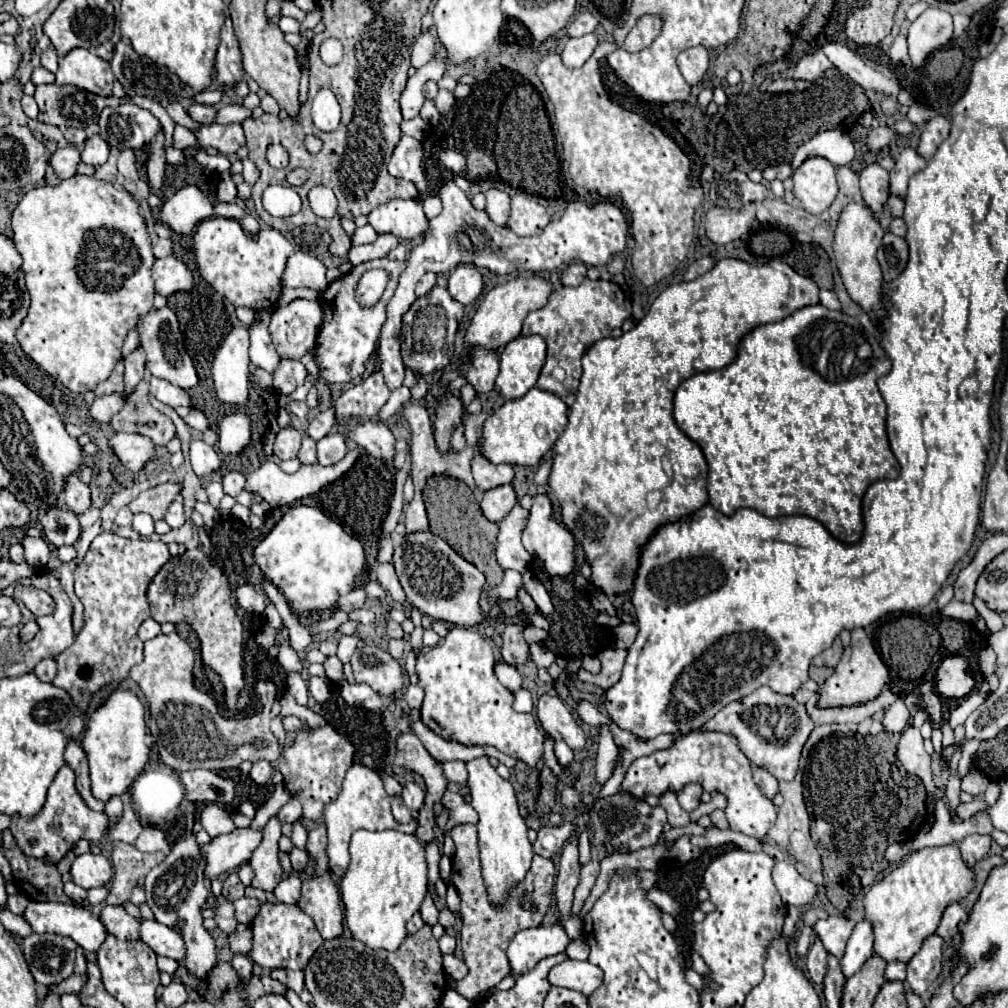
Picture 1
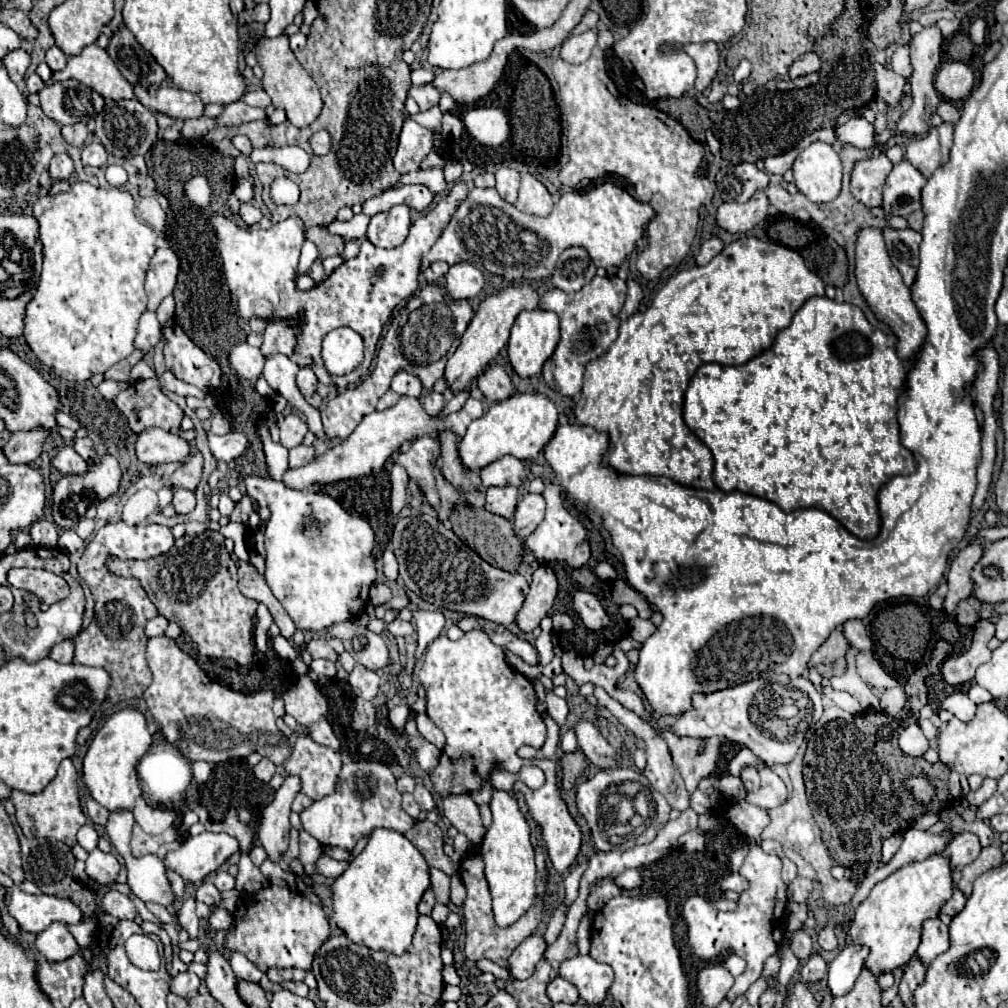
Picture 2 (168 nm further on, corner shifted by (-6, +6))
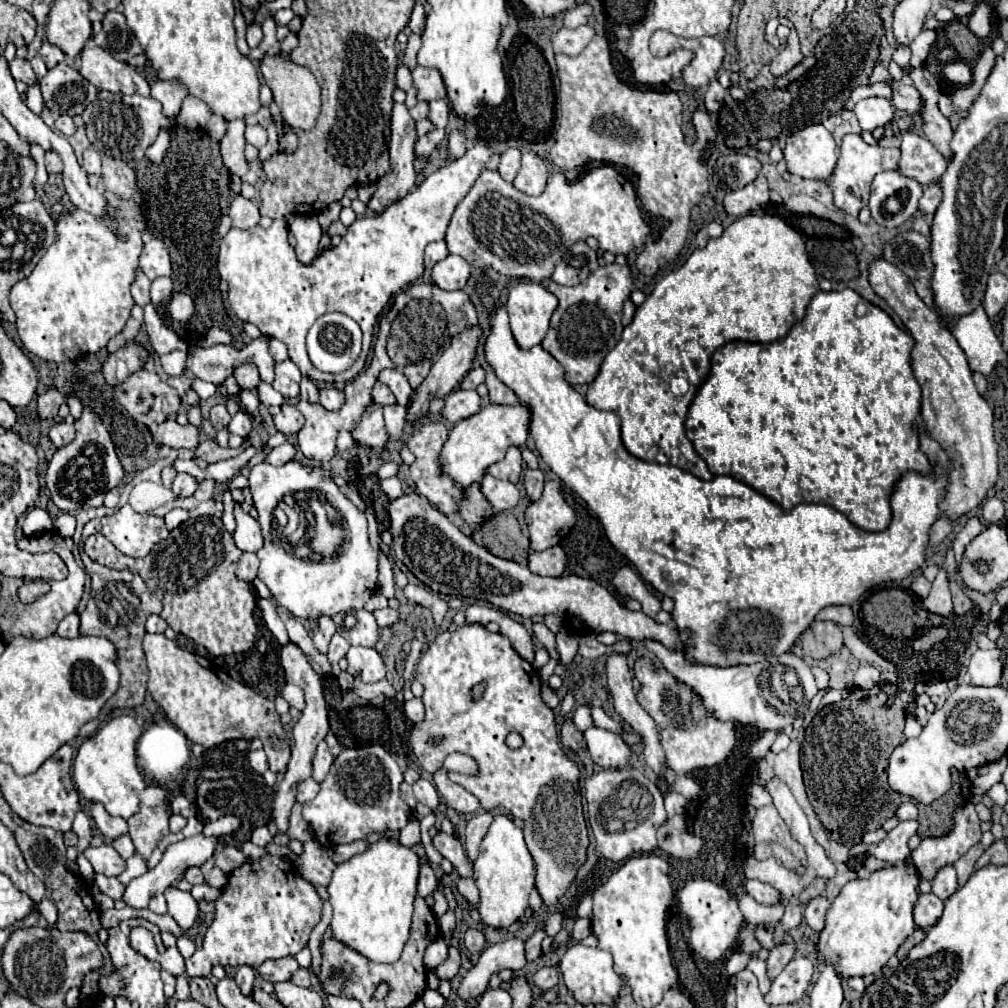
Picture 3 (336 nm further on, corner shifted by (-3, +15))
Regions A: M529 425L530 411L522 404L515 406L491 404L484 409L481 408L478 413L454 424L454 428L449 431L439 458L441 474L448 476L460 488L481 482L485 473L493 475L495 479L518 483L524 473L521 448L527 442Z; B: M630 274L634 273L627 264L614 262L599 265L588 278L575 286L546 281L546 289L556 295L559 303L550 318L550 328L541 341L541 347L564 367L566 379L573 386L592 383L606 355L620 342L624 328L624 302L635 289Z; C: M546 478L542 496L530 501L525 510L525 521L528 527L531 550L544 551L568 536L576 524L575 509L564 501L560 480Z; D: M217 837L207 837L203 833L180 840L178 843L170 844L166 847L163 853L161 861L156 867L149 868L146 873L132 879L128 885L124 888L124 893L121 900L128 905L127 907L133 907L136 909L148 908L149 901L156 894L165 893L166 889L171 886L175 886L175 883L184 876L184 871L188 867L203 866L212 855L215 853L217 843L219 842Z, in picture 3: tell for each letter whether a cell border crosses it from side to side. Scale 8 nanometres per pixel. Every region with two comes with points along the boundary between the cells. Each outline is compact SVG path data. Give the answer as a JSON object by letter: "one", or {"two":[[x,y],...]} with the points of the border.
{"A":{"two":[[520,448],[511,445],[504,453],[504,456],[494,462],[486,470],[487,472]]},"B":"one","C":"one","D":"one"}

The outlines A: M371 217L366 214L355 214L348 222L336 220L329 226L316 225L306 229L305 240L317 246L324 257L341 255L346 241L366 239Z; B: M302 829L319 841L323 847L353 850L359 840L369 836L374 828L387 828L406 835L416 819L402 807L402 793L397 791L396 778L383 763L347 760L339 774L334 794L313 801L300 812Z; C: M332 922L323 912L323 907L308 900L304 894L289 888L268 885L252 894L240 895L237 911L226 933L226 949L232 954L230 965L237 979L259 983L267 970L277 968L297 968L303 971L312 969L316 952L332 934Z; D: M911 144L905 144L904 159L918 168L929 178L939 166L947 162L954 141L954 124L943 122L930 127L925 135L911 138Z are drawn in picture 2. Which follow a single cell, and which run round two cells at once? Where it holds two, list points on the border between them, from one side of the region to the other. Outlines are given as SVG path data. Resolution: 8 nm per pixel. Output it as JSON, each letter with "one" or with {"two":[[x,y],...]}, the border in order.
{"A":{"two":[[325,227],[338,234],[345,241]]},"B":"one","C":{"two":[[232,953],[234,950],[242,951],[264,972]]},"D":"one"}

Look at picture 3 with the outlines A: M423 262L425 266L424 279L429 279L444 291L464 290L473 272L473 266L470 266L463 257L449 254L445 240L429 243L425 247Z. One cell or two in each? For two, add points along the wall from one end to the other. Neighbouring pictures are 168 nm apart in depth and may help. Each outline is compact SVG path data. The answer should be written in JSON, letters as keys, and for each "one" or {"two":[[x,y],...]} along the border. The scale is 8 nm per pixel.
{"A":{"two":[[448,253],[430,270],[429,279]]}}

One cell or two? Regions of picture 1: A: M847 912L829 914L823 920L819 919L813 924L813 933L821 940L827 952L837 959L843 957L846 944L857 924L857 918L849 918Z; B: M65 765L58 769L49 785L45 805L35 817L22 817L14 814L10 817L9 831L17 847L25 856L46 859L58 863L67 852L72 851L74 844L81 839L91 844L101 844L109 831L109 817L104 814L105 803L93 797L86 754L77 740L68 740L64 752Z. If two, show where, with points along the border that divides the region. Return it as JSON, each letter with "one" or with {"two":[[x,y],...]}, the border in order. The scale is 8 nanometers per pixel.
{"A":"one","B":{"two":[[66,763],[74,774],[74,784],[80,798],[91,809],[103,812]]}}

